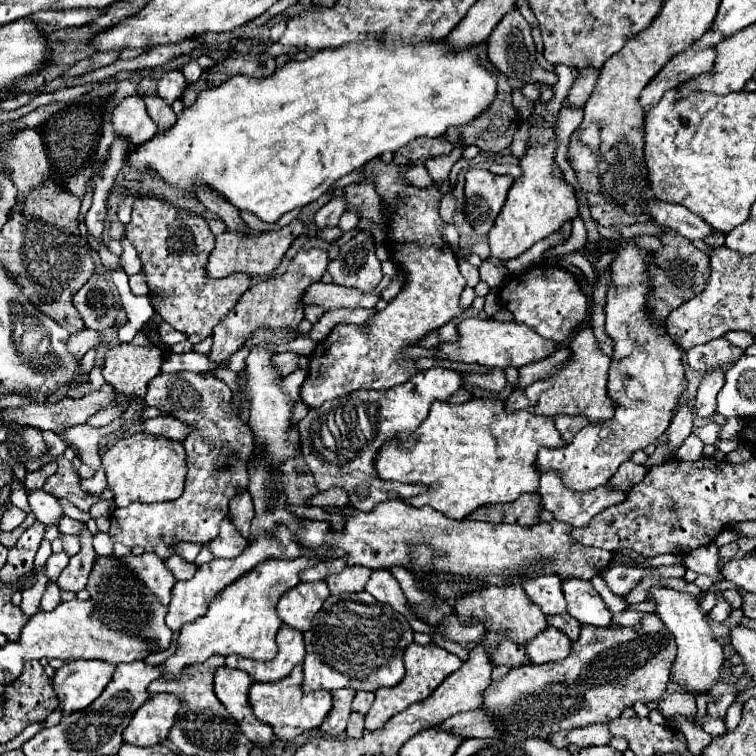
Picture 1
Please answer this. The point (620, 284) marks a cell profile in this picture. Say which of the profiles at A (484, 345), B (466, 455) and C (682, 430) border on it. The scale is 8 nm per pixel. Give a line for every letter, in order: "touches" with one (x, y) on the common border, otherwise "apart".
A: apart
B: touches (539, 451)
C: touches (669, 422)

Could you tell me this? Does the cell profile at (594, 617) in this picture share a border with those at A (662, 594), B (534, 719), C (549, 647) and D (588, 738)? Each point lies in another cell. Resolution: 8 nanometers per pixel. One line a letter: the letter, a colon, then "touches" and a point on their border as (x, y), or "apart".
A: apart
B: touches (595, 625)
C: apart
D: apart

